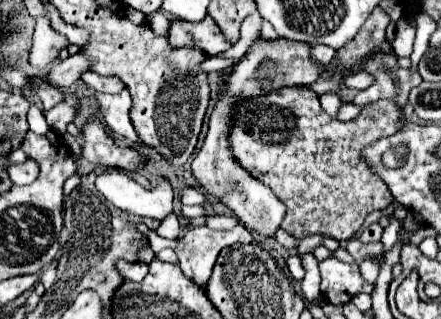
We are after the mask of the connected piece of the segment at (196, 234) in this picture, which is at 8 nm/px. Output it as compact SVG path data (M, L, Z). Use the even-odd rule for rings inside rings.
M194 226L182 238L178 238L178 240L162 240L162 242L160 240L162 238L156 232L150 232L150 246L152 246L152 250L160 252L162 248L172 248L178 254L178 258L180 258L180 268L186 274L186 278L190 278L200 288L206 288L208 278L212 274L212 268L216 264L216 258L218 258L220 250L224 246L230 246L230 244L236 244L236 242L254 242L250 230L244 228L244 226L236 226L234 230L224 230L224 232L210 230L208 226Z

